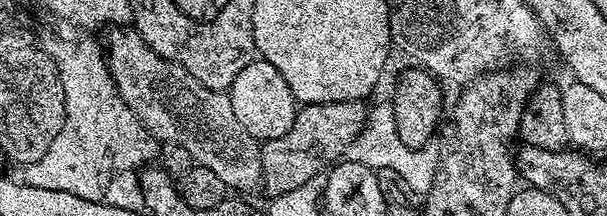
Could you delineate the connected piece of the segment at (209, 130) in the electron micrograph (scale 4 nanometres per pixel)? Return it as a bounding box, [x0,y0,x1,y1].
[107,25,261,193]

